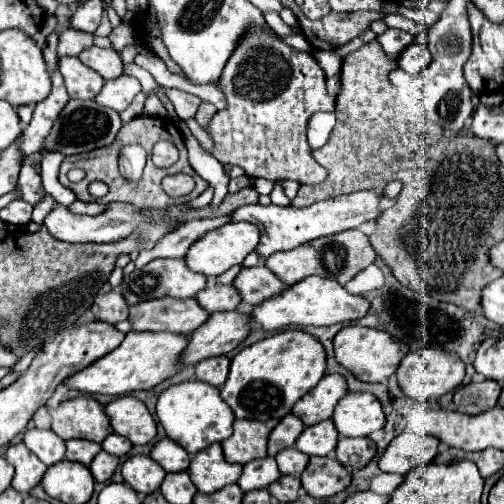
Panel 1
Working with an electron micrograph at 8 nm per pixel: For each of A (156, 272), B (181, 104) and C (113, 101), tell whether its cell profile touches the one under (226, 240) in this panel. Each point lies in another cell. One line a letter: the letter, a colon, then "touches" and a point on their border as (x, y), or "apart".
A: touches (192, 269)
B: apart
C: apart

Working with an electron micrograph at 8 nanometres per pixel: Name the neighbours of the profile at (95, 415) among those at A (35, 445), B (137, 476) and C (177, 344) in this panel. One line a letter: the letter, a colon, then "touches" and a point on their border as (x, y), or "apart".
A: touches (57, 434)
B: apart
C: touches (91, 395)

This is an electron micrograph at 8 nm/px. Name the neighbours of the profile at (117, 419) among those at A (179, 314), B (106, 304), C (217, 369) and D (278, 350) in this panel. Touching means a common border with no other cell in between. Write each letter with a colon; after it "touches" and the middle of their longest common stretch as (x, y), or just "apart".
A: apart
B: apart
C: apart
D: apart

